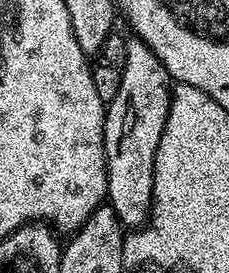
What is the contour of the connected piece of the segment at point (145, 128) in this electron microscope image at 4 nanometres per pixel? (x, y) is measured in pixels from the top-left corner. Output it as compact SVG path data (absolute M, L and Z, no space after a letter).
M137 38L126 40L126 60L120 67L120 94L112 98L106 109L104 122L104 150L106 151L106 200L114 208L119 222L126 230L137 230L149 221L150 204L154 200L154 159L160 146L160 134L168 122L172 95L172 77L169 70L156 58L150 47Z

